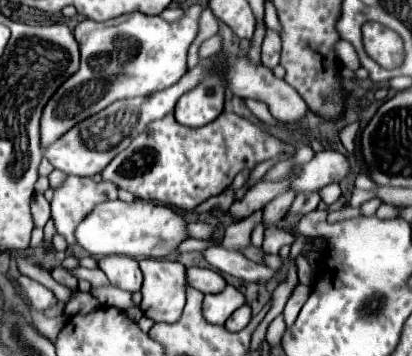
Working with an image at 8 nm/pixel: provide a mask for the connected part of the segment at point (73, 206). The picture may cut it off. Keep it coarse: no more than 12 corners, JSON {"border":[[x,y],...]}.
{"border":[[68,175],[54,191],[52,221],[74,229],[96,203],[118,199],[114,183]]}

